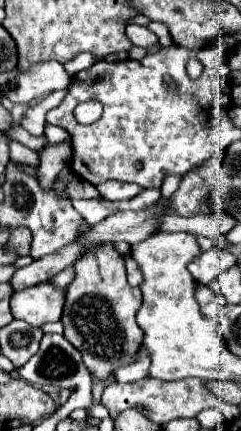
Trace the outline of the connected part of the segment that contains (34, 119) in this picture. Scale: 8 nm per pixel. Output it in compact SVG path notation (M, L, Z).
M65 90L47 94L39 104L35 104L33 108L29 108L29 110L21 116L21 126L23 126L27 132L31 132L31 134L41 136L41 134L43 134L43 128L45 128L45 114L47 114L51 108L55 108L55 106L61 102L63 96L65 96Z

